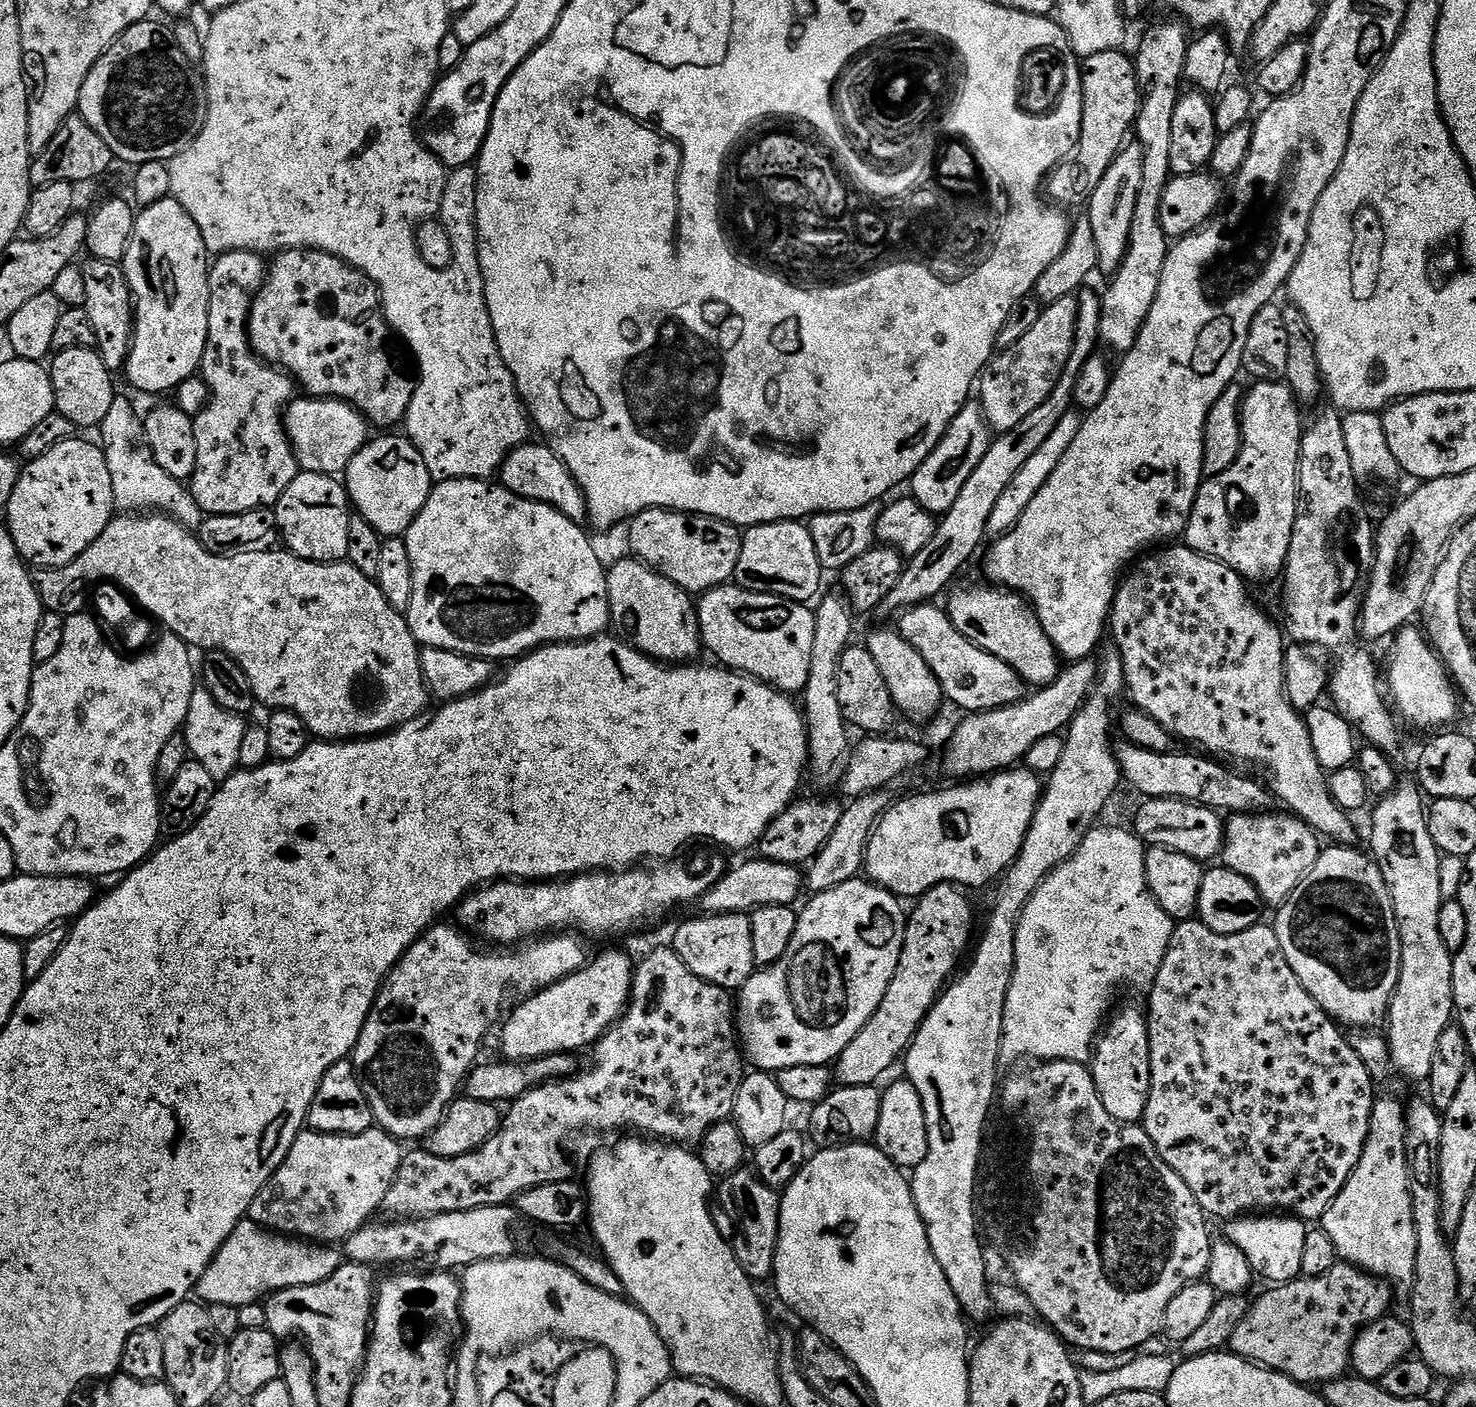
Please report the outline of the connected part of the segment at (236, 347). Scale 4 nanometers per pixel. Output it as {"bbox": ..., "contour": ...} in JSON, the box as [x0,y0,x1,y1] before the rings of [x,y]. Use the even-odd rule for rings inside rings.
{"bbox":[190,250,301,516],"contour":[[[234,250],[221,252],[208,269],[210,282],[210,318],[206,334],[206,350],[202,354],[199,375],[203,376],[210,393],[206,407],[193,419],[194,443],[198,445],[198,466],[190,487],[200,509],[208,516],[242,514],[255,508],[272,508],[282,498],[286,486],[301,471],[300,463],[284,429],[286,406],[294,399],[293,377],[287,372],[265,364],[252,349],[248,337],[248,319],[252,299],[260,292],[266,275],[266,260],[261,253]]]}

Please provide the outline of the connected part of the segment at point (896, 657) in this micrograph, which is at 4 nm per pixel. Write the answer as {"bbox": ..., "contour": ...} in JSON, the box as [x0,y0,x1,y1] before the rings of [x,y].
{"bbox":[866,628,945,724],"contour":[[[880,628],[869,634],[866,646],[870,654],[874,654],[874,662],[878,665],[878,670],[882,670],[882,678],[886,678],[886,690],[890,690],[890,698],[896,703],[897,713],[901,717],[909,716],[914,723],[924,724],[939,714],[940,707],[945,707],[944,691],[938,678],[934,676],[934,670],[926,666],[926,658],[922,658],[922,654],[918,654],[918,650],[914,650],[914,646],[910,646],[910,642],[906,642],[906,638],[902,638],[899,631],[887,632],[886,629]]]}

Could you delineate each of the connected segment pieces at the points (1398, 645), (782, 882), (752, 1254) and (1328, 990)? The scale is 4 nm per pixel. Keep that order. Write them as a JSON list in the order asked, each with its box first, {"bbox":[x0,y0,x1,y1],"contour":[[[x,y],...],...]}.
[{"bbox":[1386,626,1458,728],"contour":[[[1409,626],[1395,633],[1391,641],[1392,661],[1388,664],[1388,676],[1386,672],[1386,688],[1395,711],[1401,717],[1404,715],[1412,724],[1432,728],[1435,724],[1444,724],[1455,718],[1458,692],[1448,669],[1444,667],[1444,661],[1432,647],[1427,635],[1417,628]]]},{"bbox":[698,858,802,914],"contour":[[[763,858],[748,860],[736,869],[725,871],[724,877],[715,881],[708,893],[700,897],[698,904],[708,914],[751,913],[753,908],[771,904],[795,905],[802,892],[802,872],[797,865],[770,862]]]},{"bbox":[718,1170,781,1282],"contour":[[[741,1170],[723,1177],[718,1184],[718,1200],[726,1215],[736,1227],[736,1236],[740,1241],[732,1244],[734,1254],[742,1270],[753,1282],[769,1279],[776,1261],[776,1247],[780,1233],[780,1197],[781,1193],[772,1188],[752,1170]]]},{"bbox":[1274,846,1400,1030],"contour":[[[1356,846],[1328,847],[1321,851],[1306,878],[1288,895],[1287,902],[1279,905],[1274,927],[1290,970],[1298,974],[1298,982],[1302,982],[1322,1011],[1341,1025],[1349,1024],[1349,1029],[1372,1030],[1385,1023],[1392,991],[1400,977],[1400,935],[1394,906],[1380,868],[1371,855],[1363,856]]]}]

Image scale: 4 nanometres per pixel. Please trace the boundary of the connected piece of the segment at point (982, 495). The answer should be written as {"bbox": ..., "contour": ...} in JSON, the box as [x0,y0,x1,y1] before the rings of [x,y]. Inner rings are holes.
{"bbox":[880,291,1104,614],"contour":[[[1088,291],[1079,293],[1074,346],[1070,350],[1066,370],[1062,370],[1062,378],[1058,378],[1054,390],[1050,390],[1050,398],[1040,403],[1031,414],[1026,414],[1026,418],[1022,418],[1022,422],[1018,422],[1014,430],[1001,432],[993,439],[991,446],[986,450],[986,455],[982,457],[982,462],[978,462],[974,474],[970,474],[970,478],[962,486],[954,506],[950,506],[950,510],[939,517],[934,538],[930,538],[930,542],[926,542],[926,546],[905,563],[904,573],[898,586],[894,586],[894,590],[890,590],[890,594],[886,594],[886,598],[880,604],[881,613],[899,614],[905,608],[916,608],[919,604],[935,601],[937,599],[935,596],[943,597],[949,591],[953,583],[951,580],[967,566],[968,559],[979,550],[980,543],[986,540],[990,514],[998,503],[998,497],[1006,491],[1006,486],[1010,486],[1014,474],[1018,474],[1023,464],[1042,447],[1042,442],[1050,438],[1050,434],[1056,429],[1062,417],[1073,411],[1076,403],[1074,390],[1078,386],[1082,366],[1086,366],[1086,362],[1090,362],[1090,358],[1097,355],[1102,344],[1100,331],[1104,301],[1099,291]]]}

